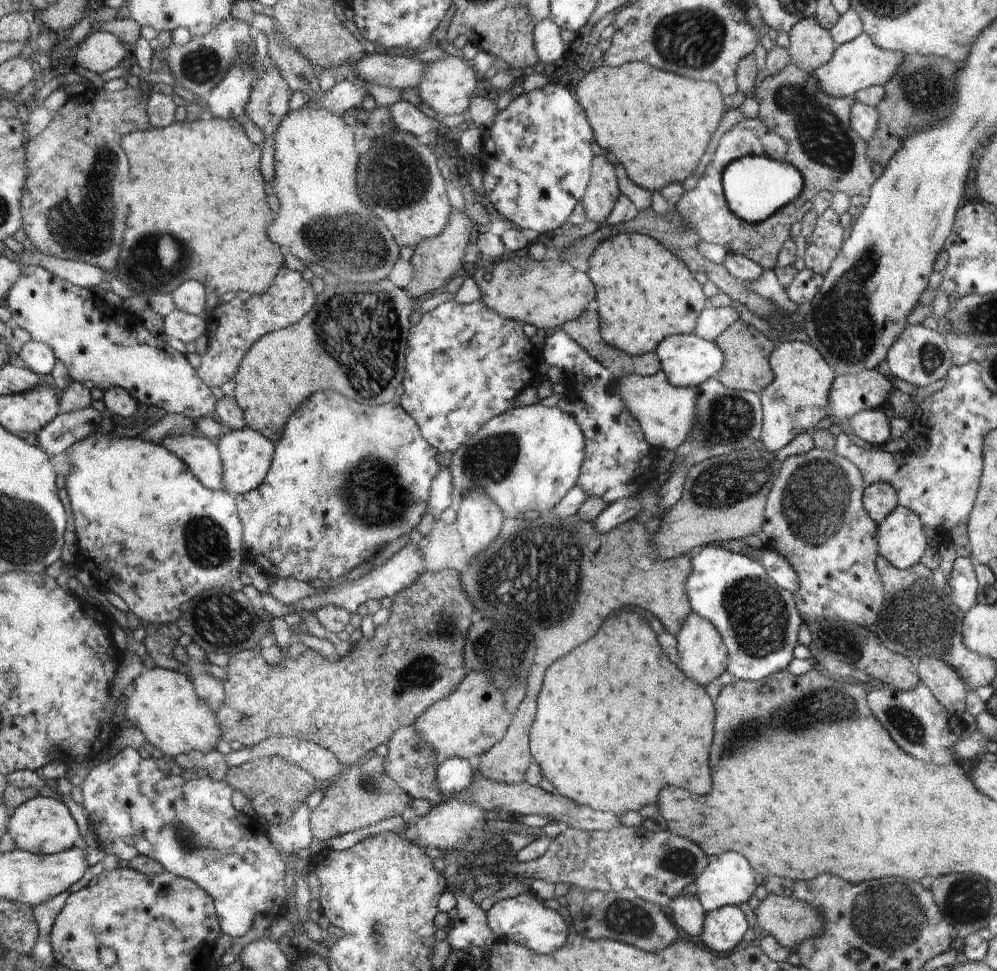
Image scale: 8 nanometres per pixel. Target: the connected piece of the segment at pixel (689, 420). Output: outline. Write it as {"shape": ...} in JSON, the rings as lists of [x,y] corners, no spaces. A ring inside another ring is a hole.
{"shape":[[[662,370],[650,376],[632,374],[626,378],[617,378],[617,382],[620,384],[619,392],[624,402],[641,424],[649,445],[675,451],[687,442],[695,417],[699,395],[697,389],[672,385]]]}

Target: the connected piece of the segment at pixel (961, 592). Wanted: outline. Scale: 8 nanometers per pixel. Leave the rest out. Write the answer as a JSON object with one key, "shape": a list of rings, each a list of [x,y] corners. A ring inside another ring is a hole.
{"shape":[[[957,557],[954,561],[949,585],[952,588],[953,601],[966,612],[978,602],[979,580],[975,573],[973,560],[967,557]]]}

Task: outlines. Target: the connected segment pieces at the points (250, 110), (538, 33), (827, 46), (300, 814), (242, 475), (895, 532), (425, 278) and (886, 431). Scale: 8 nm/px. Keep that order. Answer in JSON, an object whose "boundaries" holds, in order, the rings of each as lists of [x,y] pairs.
{"boundaries":[[[[268,64],[261,78],[256,78],[245,114],[266,137],[272,137],[284,117],[290,114],[288,100],[292,95],[277,66]]],[[[550,18],[542,19],[536,22],[535,24],[535,49],[539,55],[540,67],[546,64],[552,64],[552,62],[556,63],[556,61],[563,56],[563,54],[568,49],[566,43],[562,39],[560,35],[561,28]]],[[[815,16],[799,20],[789,30],[789,40],[791,62],[807,73],[830,62],[837,47],[831,32]]],[[[302,804],[288,822],[266,825],[268,836],[272,836],[272,844],[276,844],[276,848],[279,848],[280,852],[296,854],[300,850],[309,848],[313,837],[309,819],[311,811],[312,808],[309,805]]],[[[245,426],[241,429],[231,429],[217,442],[223,461],[223,480],[226,490],[234,495],[244,495],[258,488],[270,470],[275,443],[268,440],[263,433]]],[[[899,506],[880,523],[879,551],[896,568],[914,566],[924,556],[926,534],[922,521],[911,509]]],[[[452,209],[452,216],[442,234],[432,239],[426,239],[415,246],[414,254],[411,257],[411,266],[414,274],[408,292],[412,292],[412,298],[420,298],[424,294],[430,294],[438,290],[440,286],[446,285],[446,280],[452,278],[452,274],[460,268],[464,248],[470,242],[470,232],[472,232],[472,222],[464,211]]],[[[883,408],[870,409],[859,412],[850,420],[854,434],[872,445],[885,444],[892,438],[890,435],[890,421]]]]}

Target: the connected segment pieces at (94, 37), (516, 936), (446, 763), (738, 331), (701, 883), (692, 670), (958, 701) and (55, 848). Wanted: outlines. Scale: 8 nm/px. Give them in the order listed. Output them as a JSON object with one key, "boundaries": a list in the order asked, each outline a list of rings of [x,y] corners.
{"boundaries":[[[[94,31],[75,48],[72,63],[101,75],[121,64],[128,53],[113,34]]],[[[524,892],[514,898],[502,899],[486,911],[487,923],[496,940],[512,940],[540,954],[552,954],[566,942],[568,928],[560,914],[537,900],[532,892]]],[[[450,757],[438,764],[439,791],[444,794],[443,801],[457,798],[458,794],[474,782],[475,771],[467,759]]],[[[738,319],[725,328],[715,342],[723,349],[726,357],[726,362],[719,371],[718,379],[728,388],[759,393],[774,380],[774,373],[769,363],[770,353],[775,349],[774,342],[758,331],[756,327],[747,325],[742,319]]],[[[724,852],[717,857],[712,856],[706,870],[695,881],[695,884],[696,896],[706,912],[715,911],[728,905],[738,906],[742,902],[750,902],[750,896],[756,890],[754,872],[752,872],[748,860],[738,852]]],[[[694,611],[687,616],[682,632],[678,636],[678,654],[682,658],[680,668],[688,672],[688,678],[704,686],[710,684],[714,678],[718,678],[726,670],[726,664],[730,664],[730,653],[727,651],[727,645],[724,644],[722,633],[712,621],[697,615]]],[[[929,657],[917,666],[920,682],[926,685],[936,700],[953,715],[965,711],[967,686],[961,676],[942,658]]],[[[38,795],[14,809],[9,833],[14,839],[16,849],[37,855],[51,855],[71,849],[76,838],[82,835],[82,832],[78,832],[79,826],[76,826],[74,819],[64,801]]]]}

